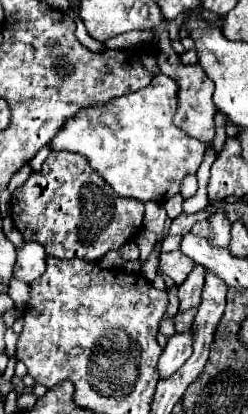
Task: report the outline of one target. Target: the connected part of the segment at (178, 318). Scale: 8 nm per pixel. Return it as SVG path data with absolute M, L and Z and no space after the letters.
M187 311L187 313L177 313L175 315L175 331L183 333L185 329L191 327L191 321L195 317L195 311Z

